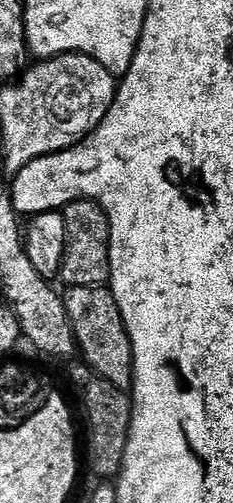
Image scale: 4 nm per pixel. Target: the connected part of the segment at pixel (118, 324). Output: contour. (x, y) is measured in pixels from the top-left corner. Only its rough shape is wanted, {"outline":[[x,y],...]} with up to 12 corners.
{"outline":[[75,286],[65,307],[84,361],[120,390],[133,345],[112,289]]}

